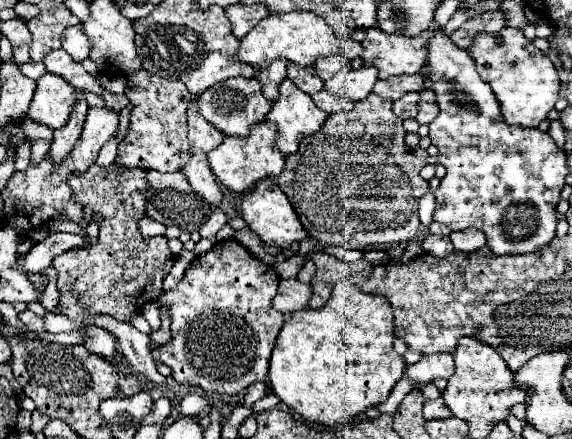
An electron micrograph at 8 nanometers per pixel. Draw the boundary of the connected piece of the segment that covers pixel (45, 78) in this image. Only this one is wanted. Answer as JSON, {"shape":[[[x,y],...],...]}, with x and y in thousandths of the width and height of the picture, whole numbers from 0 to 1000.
{"shape":[[[80,166],[63,185],[63,212],[49,248],[49,267],[87,294],[105,294],[119,276],[119,253],[126,253],[129,198],[119,198],[101,171]]]}

